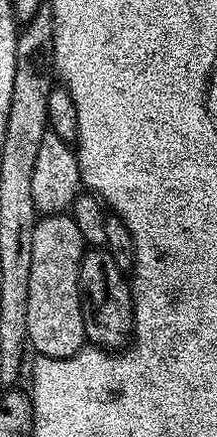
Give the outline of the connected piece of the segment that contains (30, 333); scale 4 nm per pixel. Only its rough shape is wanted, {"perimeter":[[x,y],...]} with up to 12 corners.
{"perimeter":[[67,212],[40,215],[27,342],[69,358],[88,343],[85,245]]}

